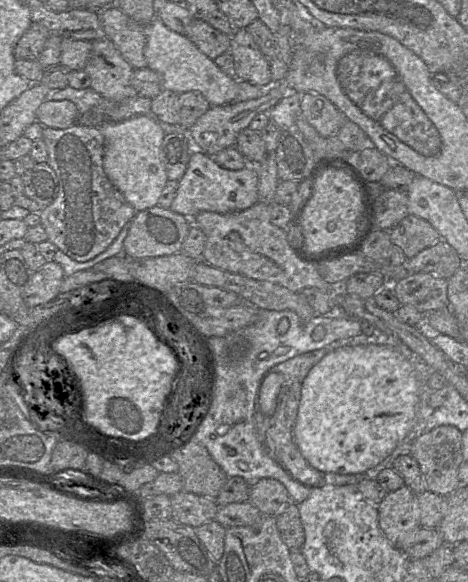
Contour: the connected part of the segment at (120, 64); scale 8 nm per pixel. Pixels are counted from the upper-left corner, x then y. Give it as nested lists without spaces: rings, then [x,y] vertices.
[[[107,37],[92,41],[91,55],[84,70],[90,78],[90,87],[110,101],[119,103],[124,99],[138,95],[131,85],[134,68]]]

